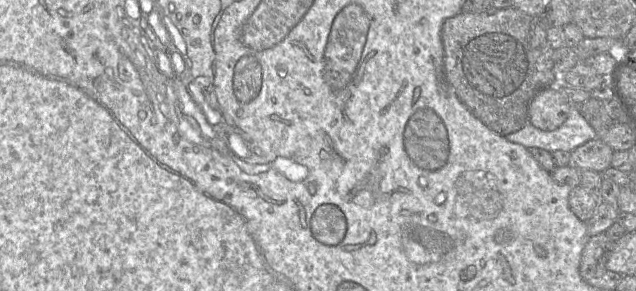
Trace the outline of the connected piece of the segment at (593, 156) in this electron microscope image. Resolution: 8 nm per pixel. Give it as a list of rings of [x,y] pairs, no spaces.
[[[597,137],[571,152],[571,164],[579,170],[602,173],[611,166],[614,151]]]

